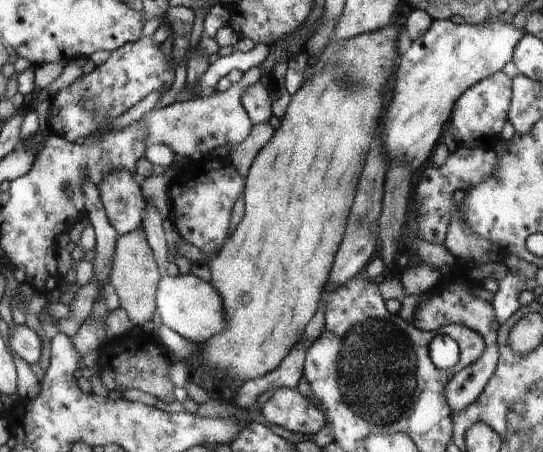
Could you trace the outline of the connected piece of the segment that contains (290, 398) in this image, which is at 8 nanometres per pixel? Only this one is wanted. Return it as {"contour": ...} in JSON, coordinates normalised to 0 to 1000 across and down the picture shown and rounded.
{"contour":[[[519,856],[479,907],[486,925],[523,951],[582,956],[602,938],[599,916],[545,858]]]}

